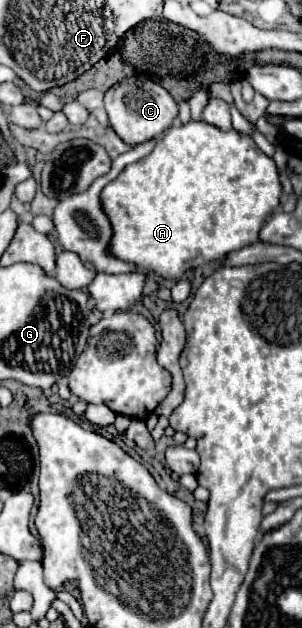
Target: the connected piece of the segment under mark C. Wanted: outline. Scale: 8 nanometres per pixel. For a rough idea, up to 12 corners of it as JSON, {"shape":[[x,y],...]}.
{"shape":[[139,75],[105,93],[111,127],[127,145],[159,137],[177,103]]}

